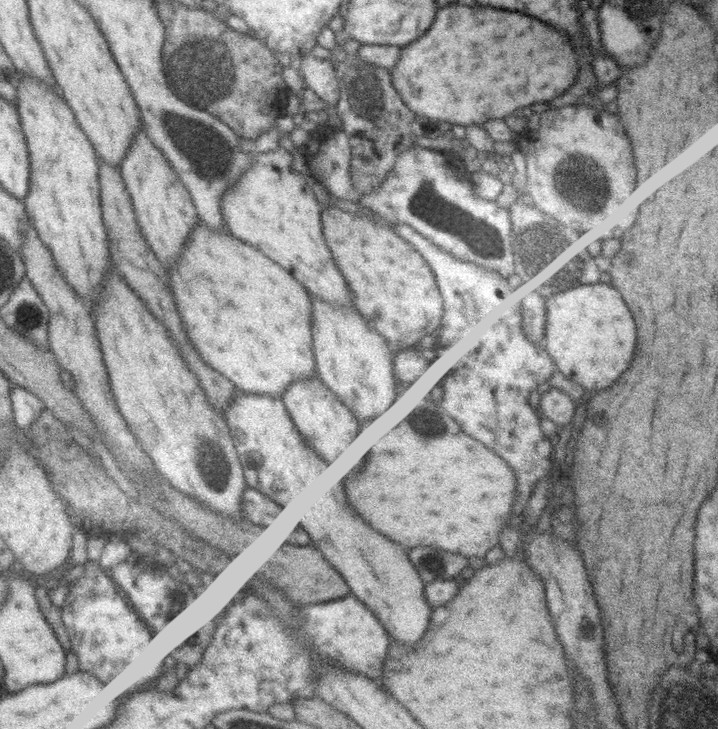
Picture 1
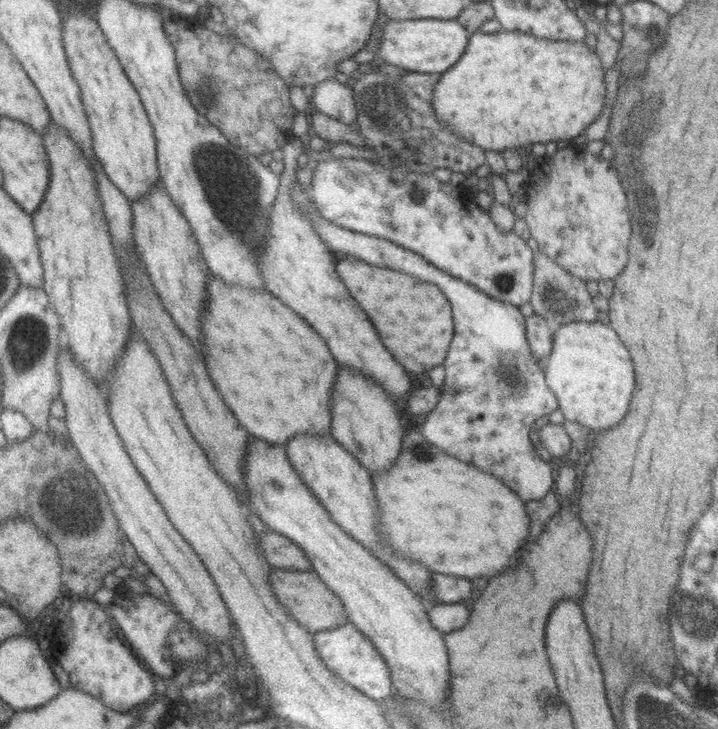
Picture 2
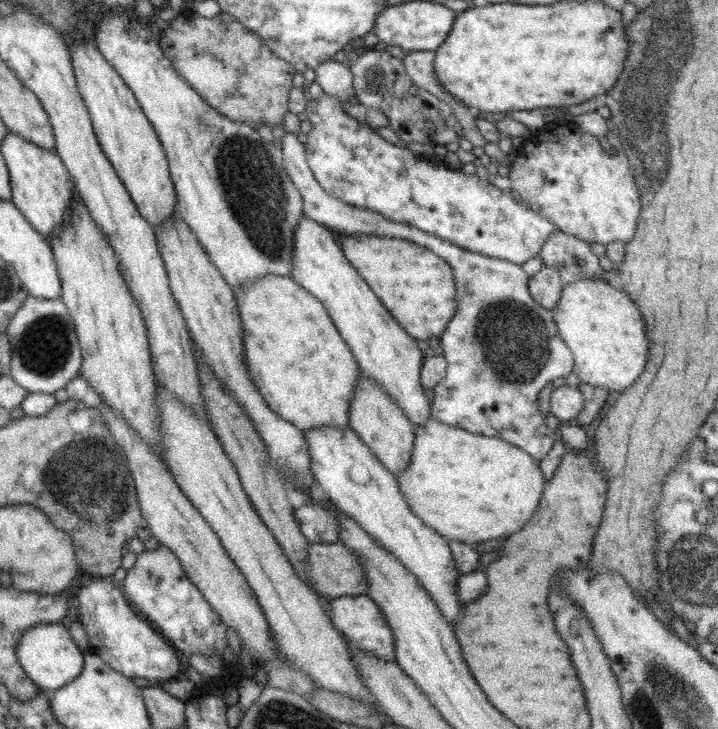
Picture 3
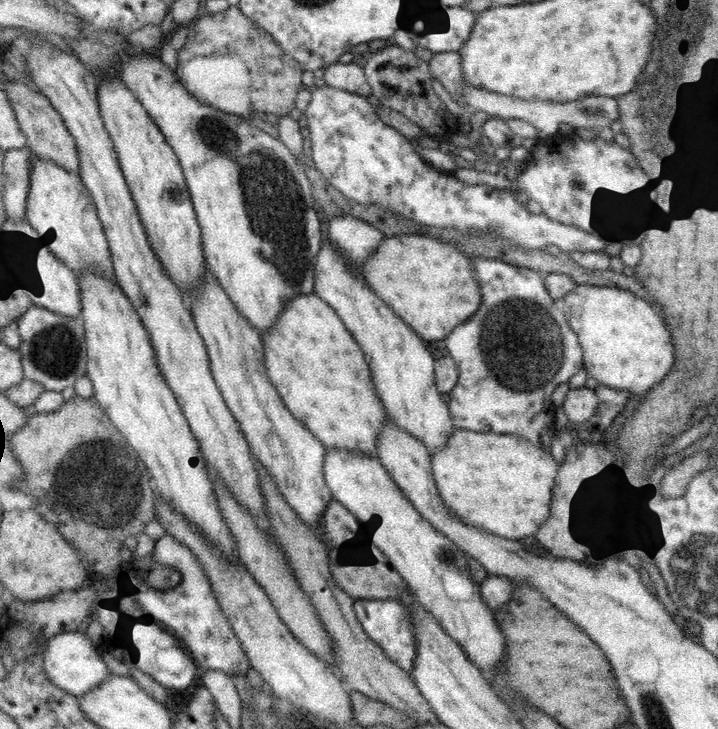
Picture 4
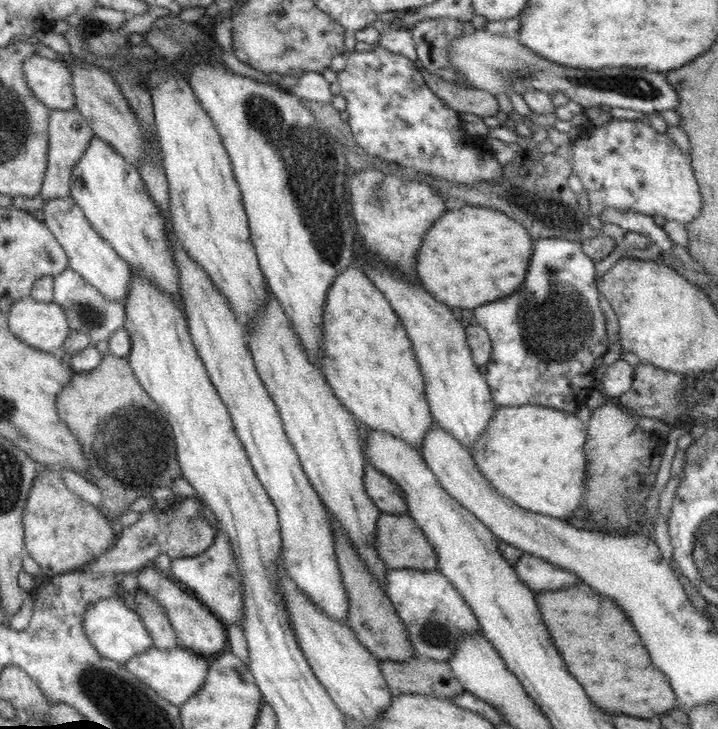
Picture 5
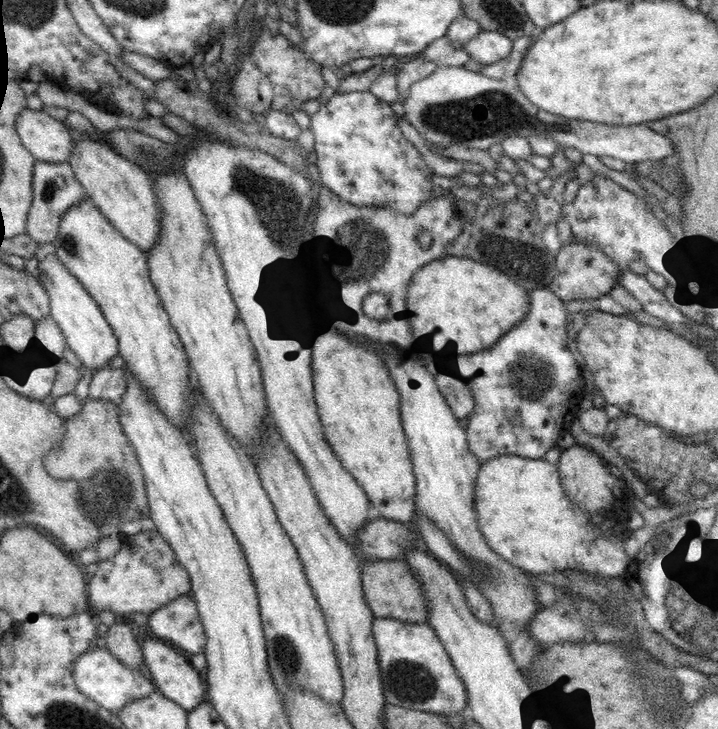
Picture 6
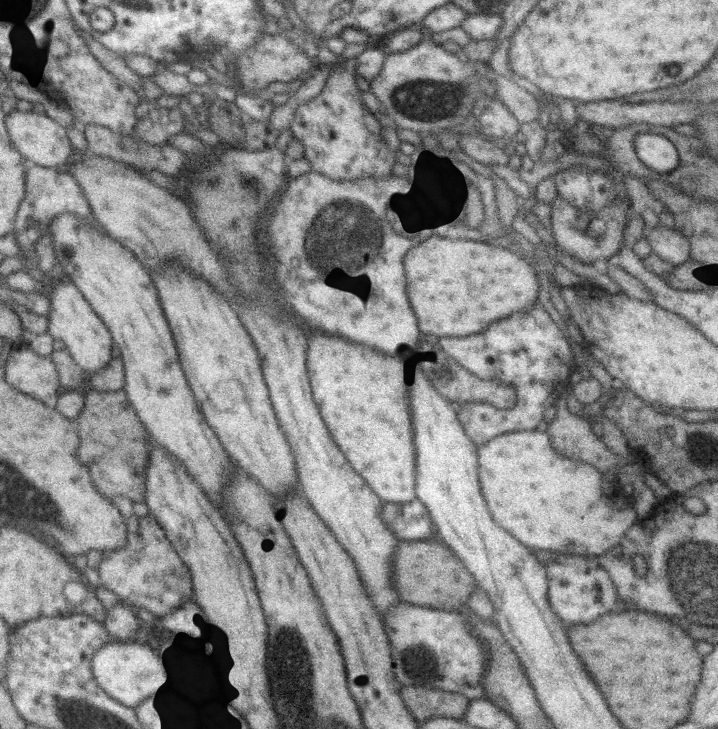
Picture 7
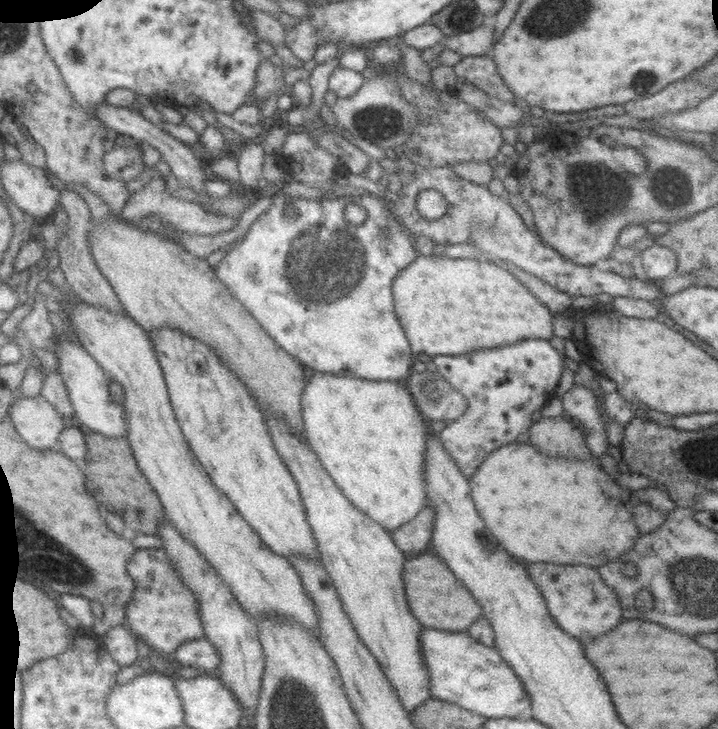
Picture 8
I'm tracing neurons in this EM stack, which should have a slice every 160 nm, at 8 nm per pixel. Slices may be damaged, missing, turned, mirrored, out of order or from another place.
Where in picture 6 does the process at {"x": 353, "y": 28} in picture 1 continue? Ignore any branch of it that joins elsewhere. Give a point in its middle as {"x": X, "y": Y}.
{"x": 486, "y": 47}

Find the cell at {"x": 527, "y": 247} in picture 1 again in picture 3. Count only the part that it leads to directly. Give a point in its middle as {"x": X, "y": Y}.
{"x": 572, "y": 258}

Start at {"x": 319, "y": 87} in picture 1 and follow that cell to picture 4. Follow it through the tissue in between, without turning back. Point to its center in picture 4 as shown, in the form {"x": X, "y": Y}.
{"x": 350, "y": 77}

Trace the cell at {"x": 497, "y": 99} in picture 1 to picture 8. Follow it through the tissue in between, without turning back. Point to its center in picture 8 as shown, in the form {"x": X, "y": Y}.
{"x": 580, "y": 42}

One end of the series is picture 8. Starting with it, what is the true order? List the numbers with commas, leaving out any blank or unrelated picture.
8, 7, 6, 5, 4, 3, 2, 1

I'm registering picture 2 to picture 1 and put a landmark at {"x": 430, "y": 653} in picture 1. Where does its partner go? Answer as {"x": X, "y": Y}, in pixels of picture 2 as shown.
{"x": 426, "y": 678}

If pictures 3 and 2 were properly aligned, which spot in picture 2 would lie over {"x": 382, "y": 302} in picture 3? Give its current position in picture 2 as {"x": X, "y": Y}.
{"x": 385, "y": 333}

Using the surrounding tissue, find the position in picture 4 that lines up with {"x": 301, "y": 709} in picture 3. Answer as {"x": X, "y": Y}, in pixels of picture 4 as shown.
{"x": 308, "y": 710}

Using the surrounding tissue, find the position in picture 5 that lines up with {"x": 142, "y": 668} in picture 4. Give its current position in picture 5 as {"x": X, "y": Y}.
{"x": 164, "y": 629}

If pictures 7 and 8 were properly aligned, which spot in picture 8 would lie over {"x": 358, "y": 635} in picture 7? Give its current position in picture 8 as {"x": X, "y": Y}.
{"x": 355, "y": 658}

